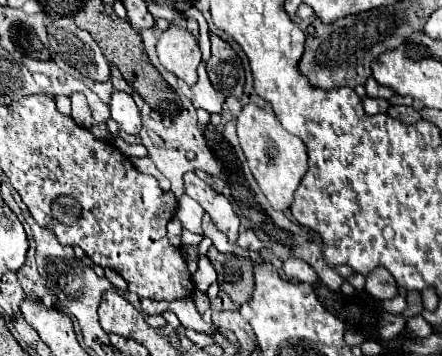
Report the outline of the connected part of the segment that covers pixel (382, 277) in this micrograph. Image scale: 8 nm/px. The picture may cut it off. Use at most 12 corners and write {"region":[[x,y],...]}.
{"region":[[385,267],[367,275],[365,289],[377,299],[393,299],[397,285]]}

